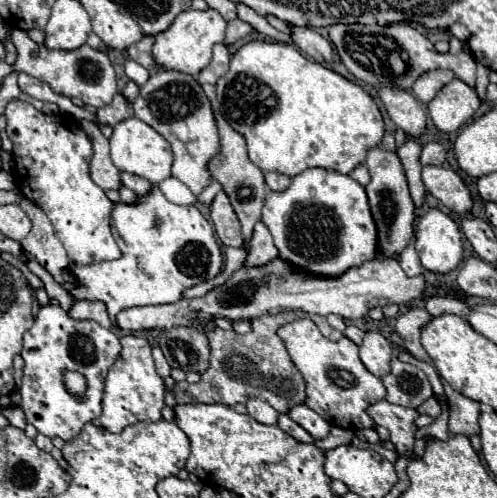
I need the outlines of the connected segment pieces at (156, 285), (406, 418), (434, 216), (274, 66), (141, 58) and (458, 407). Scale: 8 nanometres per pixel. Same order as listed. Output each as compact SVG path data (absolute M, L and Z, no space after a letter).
M158 186L136 204L118 202L112 210L112 230L118 238L122 258L92 266L72 264L72 274L80 282L80 288L72 290L72 296L76 300L102 300L114 324L120 310L178 302L186 288L208 282L222 270L222 252L210 222L196 206L176 206L168 202Z
M380 400L370 406L368 414L372 416L376 426L388 428L390 442L394 444L398 454L416 458L414 456L414 440L416 440L414 434L418 426L414 424L414 420L418 418L418 412L414 408L404 408L404 406L396 406L386 400Z
M428 210L416 226L414 248L426 270L434 274L446 274L462 260L460 228L454 218L442 210Z
M254 40L232 56L230 70L218 80L218 110L244 136L248 156L262 172L280 172L290 178L308 168L348 174L366 162L368 150L376 148L384 136L382 112L360 86L306 58L294 44L282 42Z
M144 36L140 42L134 42L126 50L126 54L128 54L130 60L142 64L148 70L154 70L156 66L154 66L154 60L152 60L152 44L154 44L154 36Z
M448 384L444 386L446 390L446 400L450 406L450 422L448 430L452 434L464 434L464 436L474 436L480 432L478 426L478 416L480 416L480 404L466 398L464 394L456 392Z

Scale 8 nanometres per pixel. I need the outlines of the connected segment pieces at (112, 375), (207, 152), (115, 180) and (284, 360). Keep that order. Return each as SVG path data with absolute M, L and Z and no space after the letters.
M128 334L120 338L122 352L118 360L112 364L106 376L106 388L102 396L102 414L94 418L94 426L102 426L110 434L118 434L124 426L132 426L138 422L158 422L162 420L164 408L164 386L162 378L154 370L152 346L138 334Z
M158 70L150 74L148 82L140 88L140 94L134 100L132 108L136 118L152 126L172 146L172 176L182 180L192 190L192 194L198 196L212 182L212 176L208 174L208 162L220 152L218 128L214 122L210 100L206 98L202 86L190 74Z
M82 120L80 124L82 124L84 132L90 136L92 144L94 144L94 156L92 156L92 162L90 162L92 180L102 190L120 190L120 186L122 186L120 170L110 160L108 138L100 132L100 128L92 120Z
M302 310L296 312L284 312L278 316L262 316L252 320L252 330L248 334L236 334L234 330L222 330L222 328L212 328L208 330L208 340L210 340L210 368L202 374L202 380L198 384L188 384L188 382L176 382L172 388L176 400L180 404L186 402L202 402L202 404L226 404L234 406L238 402L246 404L250 398L260 398L266 400L274 410L286 414L292 406L304 404L306 402L306 382L302 374L296 370L296 366L290 366L290 356L284 346L284 342L278 338L278 328L302 318L310 318L318 330L328 338L328 340L340 340L344 338L342 332L334 330L324 316L316 314L306 314Z

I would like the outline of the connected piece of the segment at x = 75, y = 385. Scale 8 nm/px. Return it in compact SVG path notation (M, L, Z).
M68 372L64 376L64 382L66 382L66 388L72 392L72 394L82 394L86 390L86 380L78 374L78 372Z

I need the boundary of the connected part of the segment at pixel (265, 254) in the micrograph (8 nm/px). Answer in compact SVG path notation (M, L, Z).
M258 222L254 226L254 236L250 238L250 244L246 244L246 248L248 248L248 258L244 266L264 266L278 256L278 250L272 242L272 234L264 226L264 222Z

